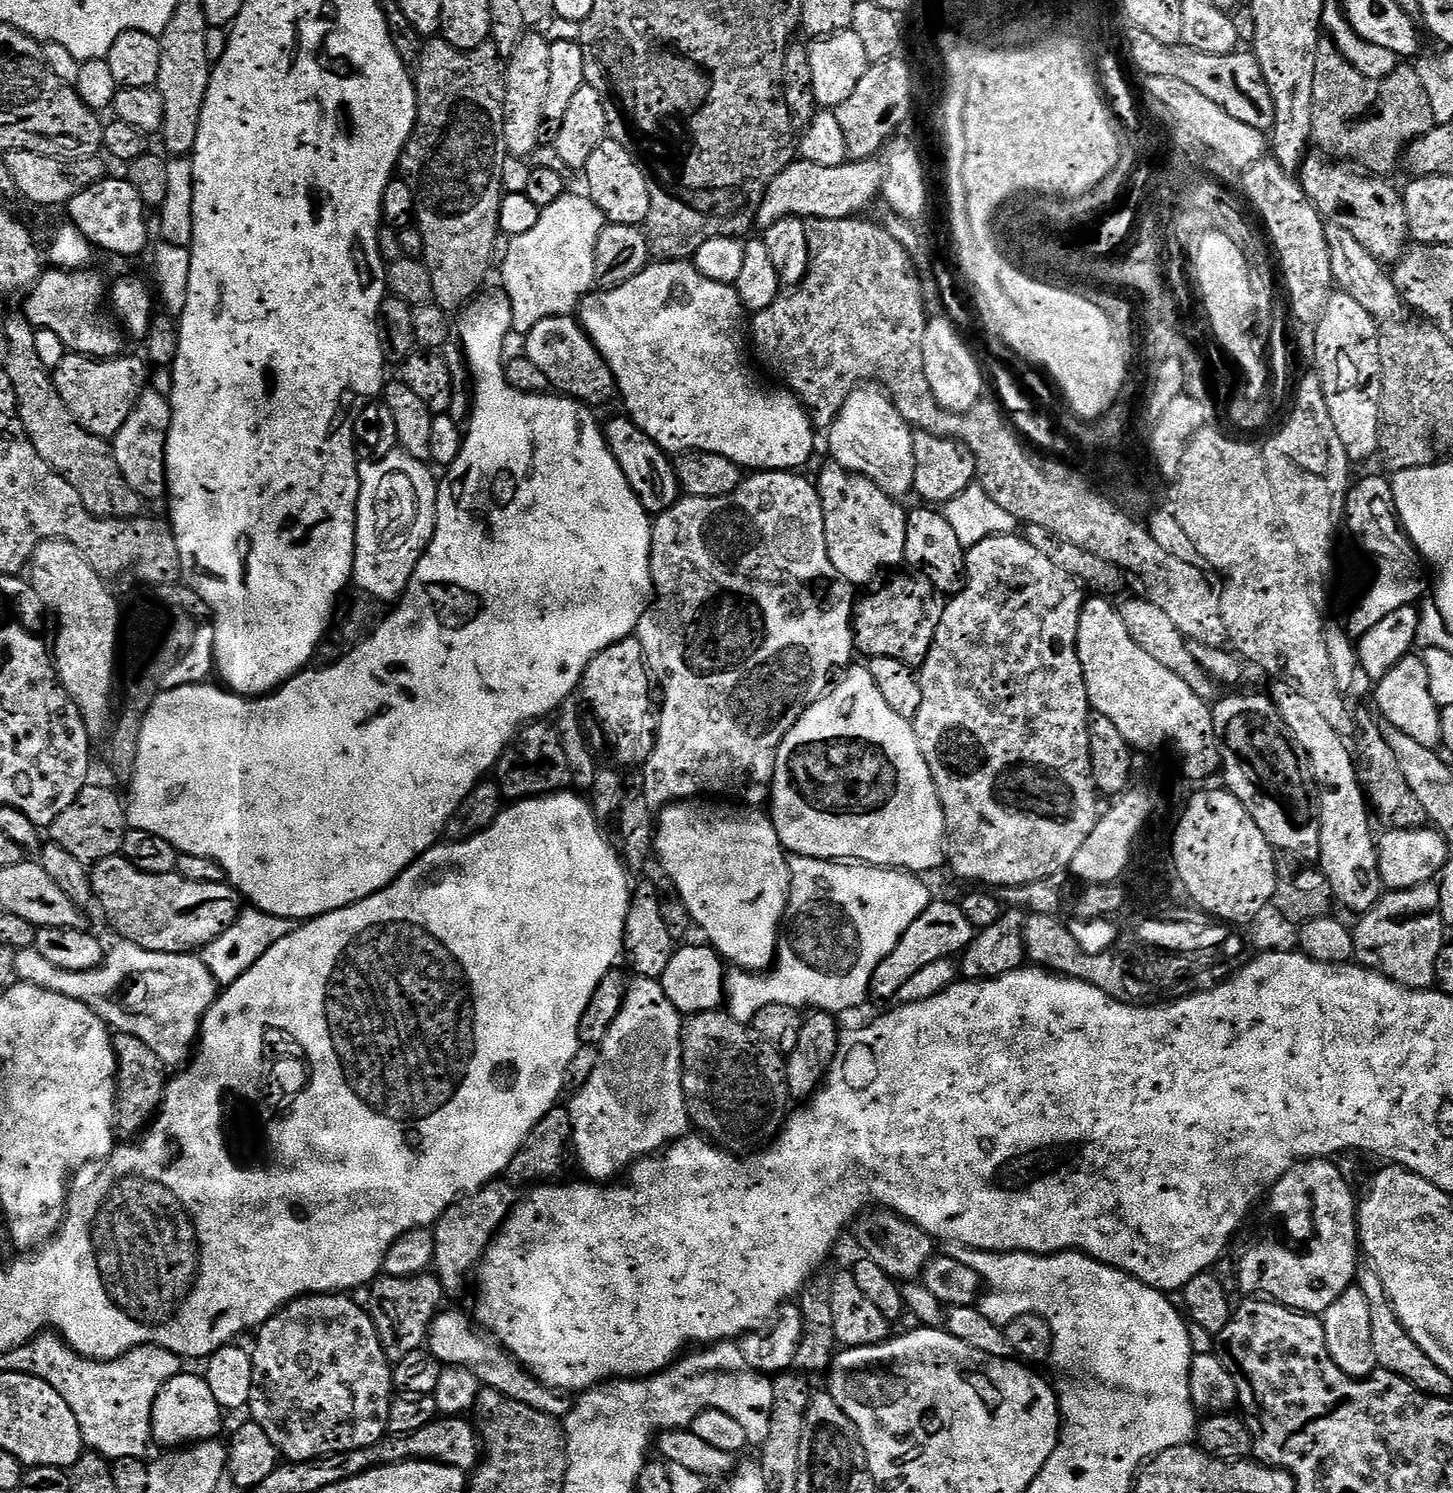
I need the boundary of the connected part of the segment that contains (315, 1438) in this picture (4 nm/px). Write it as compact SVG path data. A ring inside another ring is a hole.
M313 1294L300 1296L292 1300L285 1308L280 1308L260 1325L255 1333L256 1345L250 1348L253 1362L253 1385L247 1411L252 1411L251 1423L262 1426L266 1434L270 1434L270 1442L274 1442L277 1453L288 1462L306 1462L307 1460L323 1460L325 1456L332 1456L336 1452L349 1452L359 1448L371 1448L372 1445L384 1439L388 1432L388 1415L394 1399L394 1385L392 1382L393 1365L384 1353L378 1330L374 1326L372 1317L365 1305L355 1304L353 1297L348 1294Z

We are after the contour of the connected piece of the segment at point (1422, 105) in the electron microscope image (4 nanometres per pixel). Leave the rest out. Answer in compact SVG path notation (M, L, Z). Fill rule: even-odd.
M1321 39L1314 69L1312 140L1315 147L1317 144L1321 148L1319 151L1325 157L1351 162L1365 173L1377 178L1388 178L1396 167L1401 167L1408 145L1419 136L1425 136L1436 125L1434 109L1430 107L1430 98L1415 67L1397 66L1386 78L1366 78L1366 74L1354 70L1354 66L1346 62L1343 54L1336 49L1334 41Z

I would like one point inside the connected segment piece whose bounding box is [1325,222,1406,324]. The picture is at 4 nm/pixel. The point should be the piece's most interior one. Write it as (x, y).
(1355, 271)

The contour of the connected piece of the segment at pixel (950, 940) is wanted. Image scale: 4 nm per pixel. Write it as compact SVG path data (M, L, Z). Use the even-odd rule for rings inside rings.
M933 899L932 903L926 906L926 910L922 910L922 914L918 914L918 918L910 922L898 946L894 946L894 950L890 950L886 958L882 958L872 979L871 995L877 996L880 1000L895 1001L898 990L902 990L902 986L910 978L914 978L918 970L930 966L930 962L959 957L964 949L972 945L972 939L976 937L977 931L970 918L966 918L966 914L960 909L959 903L951 904L948 900Z

